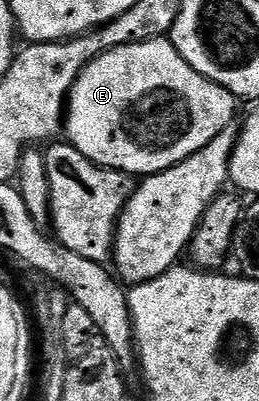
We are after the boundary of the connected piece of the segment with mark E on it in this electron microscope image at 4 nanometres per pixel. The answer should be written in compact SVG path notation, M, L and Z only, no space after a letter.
M170 39L137 40L117 46L83 67L67 97L65 136L94 164L126 172L135 178L146 178L172 168L209 146L209 142L236 119L235 104L237 97L193 70Z

